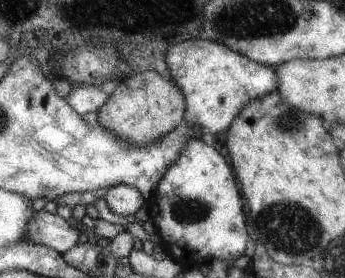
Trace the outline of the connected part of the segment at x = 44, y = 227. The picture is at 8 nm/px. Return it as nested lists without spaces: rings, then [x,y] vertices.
[[[42,208],[27,221],[22,243],[43,245],[62,253],[76,244],[77,239],[78,232],[72,222]]]

